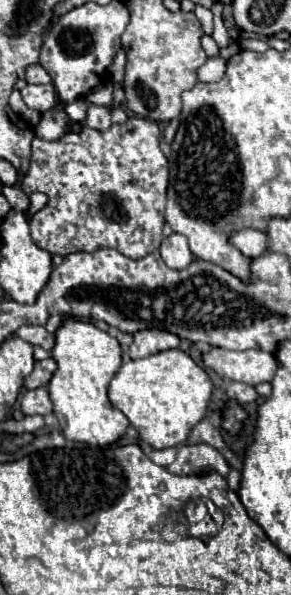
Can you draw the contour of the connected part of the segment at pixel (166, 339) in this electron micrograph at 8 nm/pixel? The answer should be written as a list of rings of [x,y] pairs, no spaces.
[[[144,329],[134,333],[134,341],[128,349],[130,359],[140,359],[140,357],[148,357],[166,349],[174,349],[178,347],[180,339],[168,331],[158,331],[158,329]]]

